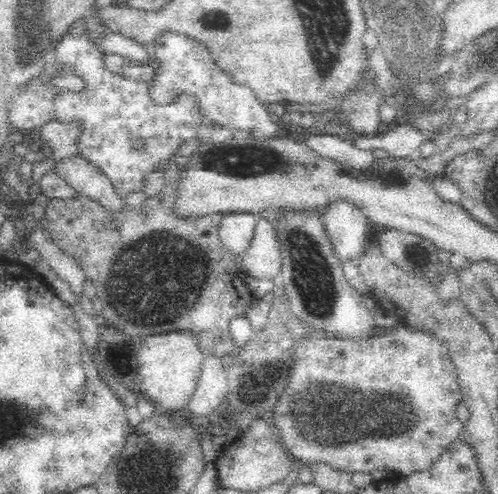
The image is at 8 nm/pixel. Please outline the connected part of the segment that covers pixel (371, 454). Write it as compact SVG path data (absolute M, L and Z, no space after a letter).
M398 320L394 326L374 326L370 328L367 335L358 340L340 339L338 336L311 328L298 342L292 344L287 375L284 388L272 406L268 421L275 429L283 450L288 456L293 456L302 462L304 466L310 463L323 463L336 472L371 473L374 470L384 472L390 470L408 475L430 468L432 462L438 460L442 452L445 452L445 449L454 440L460 438L462 425L456 417L456 408L458 408L458 403L463 400L463 394L454 361L439 338L405 324L403 321Z

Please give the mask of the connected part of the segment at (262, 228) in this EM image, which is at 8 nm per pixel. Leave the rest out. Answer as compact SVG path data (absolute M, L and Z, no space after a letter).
M258 219L252 246L238 257L238 261L240 269L248 270L256 280L270 280L280 272L280 255L272 221Z

